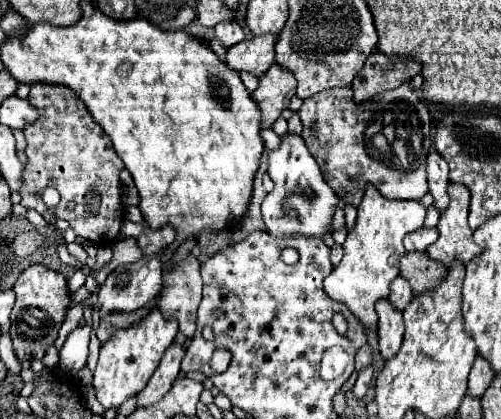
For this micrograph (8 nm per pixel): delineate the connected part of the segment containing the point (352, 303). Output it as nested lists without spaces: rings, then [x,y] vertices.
[[[367,185],[357,207],[355,227],[347,233],[343,243],[343,259],[325,279],[327,295],[345,303],[365,327],[377,327],[375,303],[389,295],[389,285],[399,275],[399,259],[405,253],[403,237],[423,225],[425,211],[427,209],[421,201],[389,201],[375,185]]]

